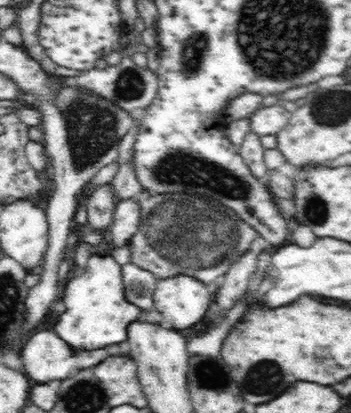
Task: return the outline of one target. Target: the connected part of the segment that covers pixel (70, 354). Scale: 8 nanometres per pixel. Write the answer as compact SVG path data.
M41 330L34 331L28 336L28 340L24 342L24 348L21 350L20 358L23 363L23 371L26 372L28 378L39 383L46 383L48 380L61 381L64 378L74 377L78 370L91 368L105 358L115 357L118 354L131 358L131 353L122 351L119 345L110 345L98 350L74 351L64 340L60 340L53 330Z

